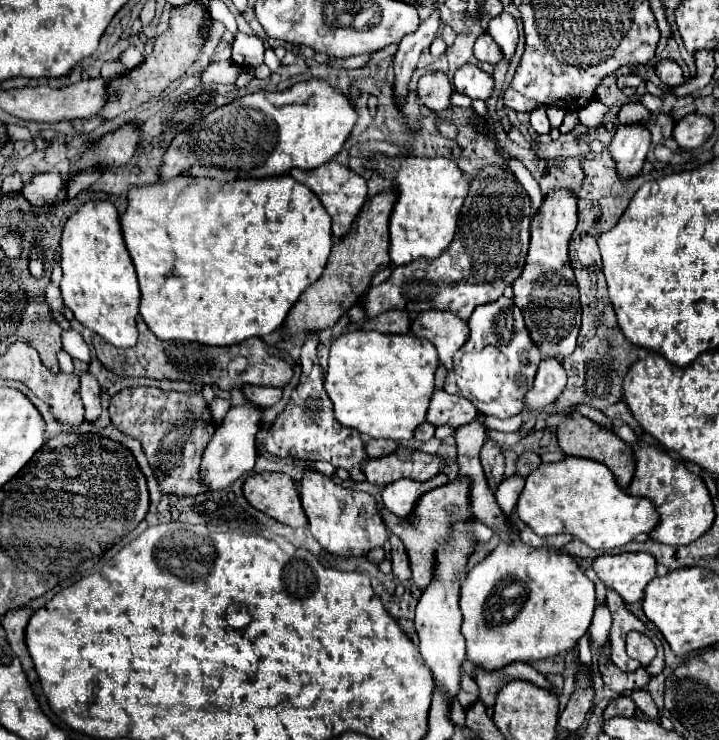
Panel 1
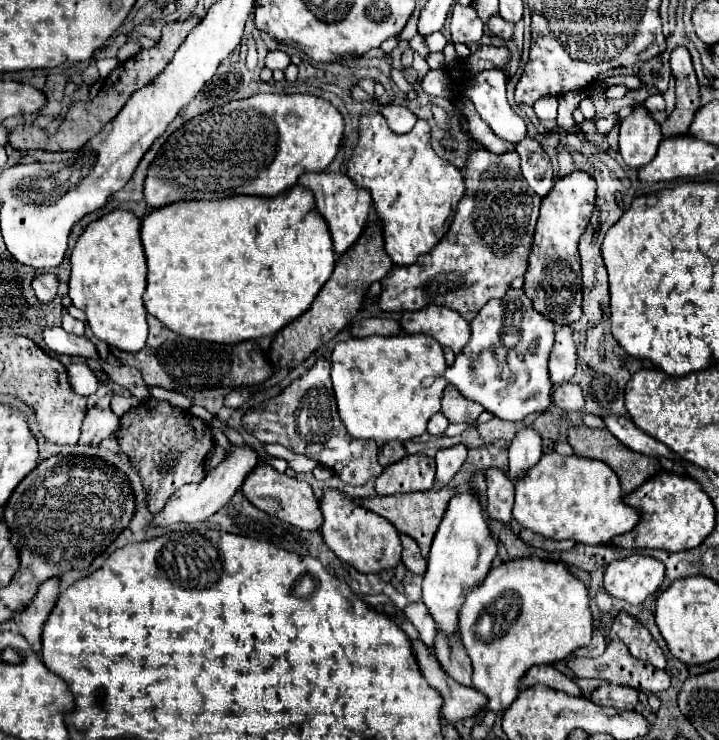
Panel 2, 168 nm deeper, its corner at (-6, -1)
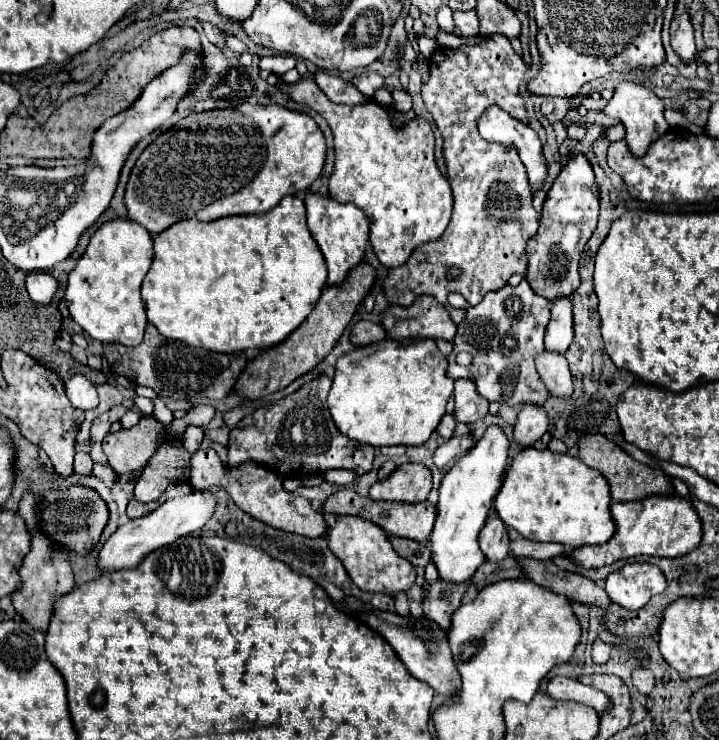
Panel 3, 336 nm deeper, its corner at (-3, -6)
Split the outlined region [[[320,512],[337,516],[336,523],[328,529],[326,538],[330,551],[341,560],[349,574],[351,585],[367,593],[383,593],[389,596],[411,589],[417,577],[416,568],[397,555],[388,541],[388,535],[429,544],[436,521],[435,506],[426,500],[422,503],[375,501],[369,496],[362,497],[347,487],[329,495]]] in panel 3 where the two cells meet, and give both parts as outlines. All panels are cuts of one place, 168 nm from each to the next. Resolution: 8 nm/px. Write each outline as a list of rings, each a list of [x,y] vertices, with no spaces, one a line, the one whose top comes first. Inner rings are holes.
[[[347,487],[329,495],[323,502],[320,512],[336,516],[355,516],[363,520],[371,521],[385,534],[396,535],[407,539],[413,539],[421,544],[429,544],[429,538],[436,521],[436,507],[431,503],[402,503],[394,501],[375,501],[369,496],[362,497],[356,491]]]
[[[337,516],[336,523],[328,529],[328,547],[333,555],[341,560],[351,585],[367,593],[383,593],[393,596],[406,592],[415,584],[417,571],[415,566],[399,557],[388,541],[388,534],[383,529],[355,516]]]

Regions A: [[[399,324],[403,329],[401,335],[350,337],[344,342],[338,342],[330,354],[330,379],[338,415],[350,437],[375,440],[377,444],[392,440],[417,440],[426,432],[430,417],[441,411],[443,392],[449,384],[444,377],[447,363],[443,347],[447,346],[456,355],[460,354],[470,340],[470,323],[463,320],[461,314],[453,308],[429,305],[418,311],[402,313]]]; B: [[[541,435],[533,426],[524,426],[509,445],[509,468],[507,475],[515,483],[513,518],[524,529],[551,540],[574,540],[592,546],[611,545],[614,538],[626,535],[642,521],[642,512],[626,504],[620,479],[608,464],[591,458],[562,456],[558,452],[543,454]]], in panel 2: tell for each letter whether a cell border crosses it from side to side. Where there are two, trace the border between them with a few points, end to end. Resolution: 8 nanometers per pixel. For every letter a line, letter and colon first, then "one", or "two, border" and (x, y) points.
A: two, border (403, 333), (431, 335), (442, 347)
B: two, border (543, 454), (521, 479), (514, 482)

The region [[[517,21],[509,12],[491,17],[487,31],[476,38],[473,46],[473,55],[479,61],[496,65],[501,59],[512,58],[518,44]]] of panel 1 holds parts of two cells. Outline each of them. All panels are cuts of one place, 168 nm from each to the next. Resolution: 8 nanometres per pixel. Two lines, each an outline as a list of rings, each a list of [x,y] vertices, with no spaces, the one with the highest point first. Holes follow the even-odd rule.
[[[502,11],[502,13],[491,17],[488,23],[487,33],[496,41],[497,46],[500,47],[501,54],[504,58],[512,58],[514,51],[516,51],[516,44],[518,44],[518,29],[517,21],[509,12]]]
[[[484,31],[476,38],[473,46],[473,55],[479,61],[487,61],[487,63],[492,63],[492,65],[496,65],[503,58],[500,47],[497,46],[496,41],[492,39],[492,36],[487,31]]]

